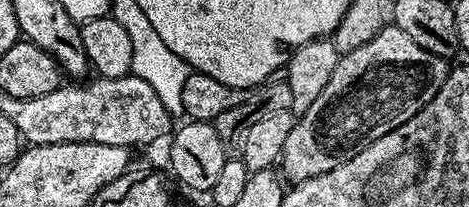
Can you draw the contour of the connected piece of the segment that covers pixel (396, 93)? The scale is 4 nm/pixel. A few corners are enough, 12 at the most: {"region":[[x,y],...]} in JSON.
{"region":[[386,26],[343,53],[278,161],[354,158],[438,94],[445,57]]}

